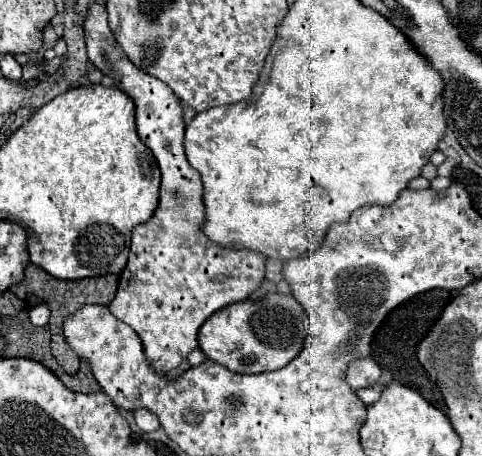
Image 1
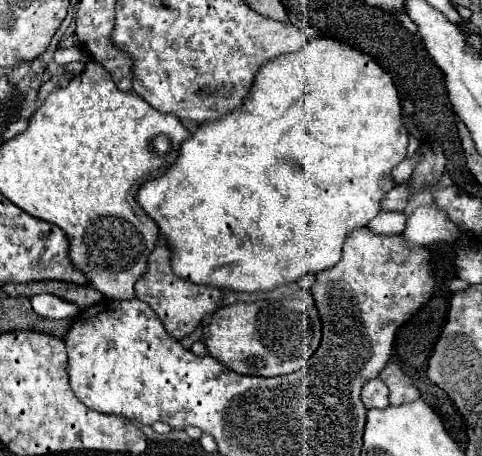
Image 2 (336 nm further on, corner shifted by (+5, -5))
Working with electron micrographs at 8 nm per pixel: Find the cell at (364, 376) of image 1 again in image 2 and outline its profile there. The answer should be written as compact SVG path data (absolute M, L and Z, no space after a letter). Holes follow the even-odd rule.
M372 379L372 381L364 383L360 399L366 409L388 407L388 387L380 379Z

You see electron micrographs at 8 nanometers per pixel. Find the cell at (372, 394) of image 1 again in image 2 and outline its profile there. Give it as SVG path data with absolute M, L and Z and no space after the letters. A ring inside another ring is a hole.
M388 363L382 373L378 375L390 389L390 405L400 405L406 401L414 401L420 397L418 389L412 385L412 381L400 371L398 365Z

